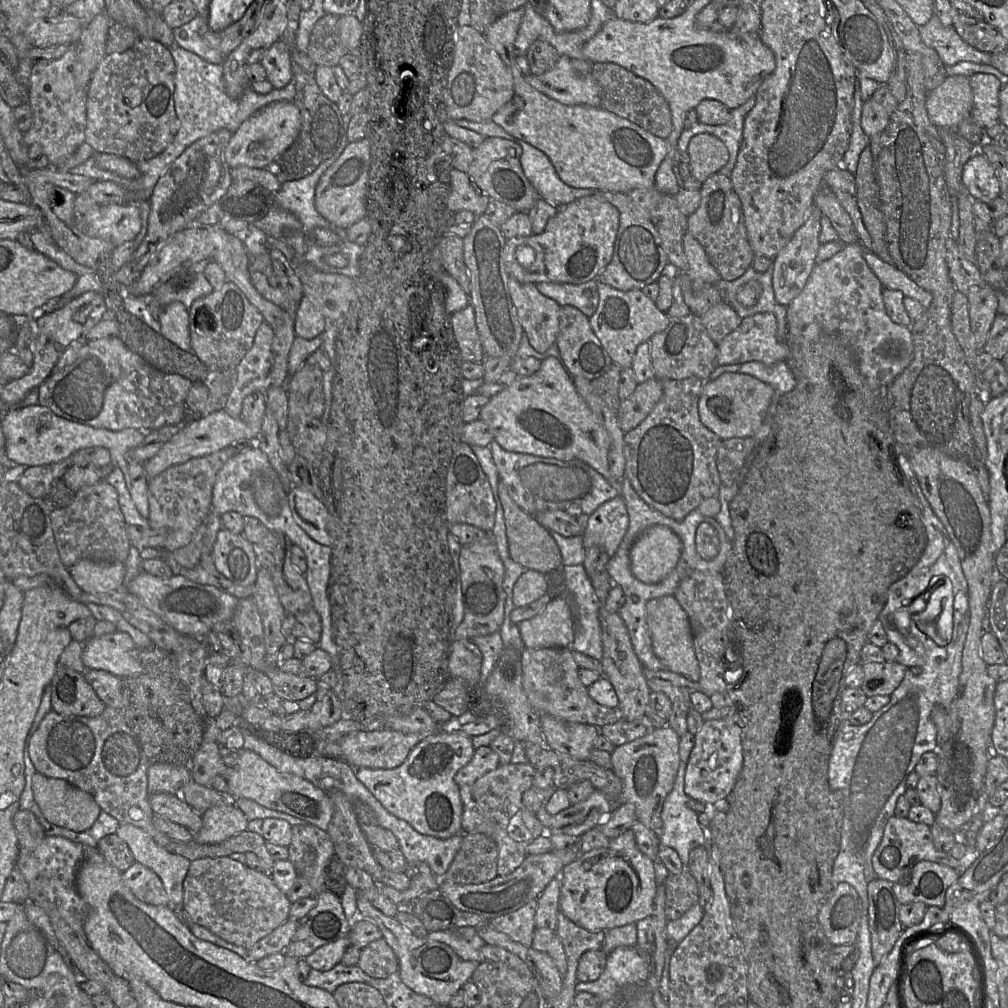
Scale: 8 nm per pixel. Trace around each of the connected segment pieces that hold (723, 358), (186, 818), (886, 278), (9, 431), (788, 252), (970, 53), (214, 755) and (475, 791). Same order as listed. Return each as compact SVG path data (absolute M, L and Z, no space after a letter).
M770 312L757 313L743 318L740 325L717 345L717 366L743 364L753 361L773 365L779 361L786 361L788 355L787 346L785 342L778 341L777 328L777 319Z
M157 793L149 795L149 803L155 815L165 817L186 827L194 836L202 827L202 818L180 794Z
M866 250L864 259L885 289L899 290L905 297L917 300L925 308L931 304L931 293L919 287L896 265L886 263L874 252Z
M40 404L17 406L2 412L1 427L5 437L7 457L20 465L39 466L62 461L74 452L90 447L104 447L111 455L111 463L123 473L126 487L141 516L149 517L148 478L143 464L129 456L129 452L142 443L146 431L127 428L112 431L73 422L54 414Z
M813 204L802 226L773 259L772 283L774 295L776 301L784 306L788 306L801 293L816 264L815 258L820 247L821 216L822 212L820 209Z
M935 11L930 20L918 29L922 42L933 48L946 66L959 62L990 64L991 54L967 44L952 26L943 26Z
M202 741L190 762L191 780L205 787L212 787L215 776L225 768L219 754L217 741Z
M529 763L500 764L471 784L459 787L463 806L462 833L482 833L490 837L498 848L497 875L512 873L527 856L527 846L546 828L536 814L529 811L522 802L523 793L533 787L532 780L536 769Z

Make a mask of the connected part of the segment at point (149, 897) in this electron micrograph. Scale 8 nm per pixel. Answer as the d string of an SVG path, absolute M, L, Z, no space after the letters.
M134 862L122 872L122 879L140 901L155 906L170 904L161 879L142 864Z

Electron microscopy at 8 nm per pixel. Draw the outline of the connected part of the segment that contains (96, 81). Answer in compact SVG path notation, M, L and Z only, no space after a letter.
M139 37L136 43L124 52L108 53L102 59L93 73L88 87L86 110L86 142L91 145L95 152L116 155L126 158L132 162L142 162L155 158L160 155L172 143L180 128L180 121L176 114L174 102L176 65L171 49L159 41L151 38Z

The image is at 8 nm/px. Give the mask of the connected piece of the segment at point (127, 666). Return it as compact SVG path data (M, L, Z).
M117 630L85 641L82 661L88 669L104 670L120 678L137 677L144 672L137 649L128 633Z

